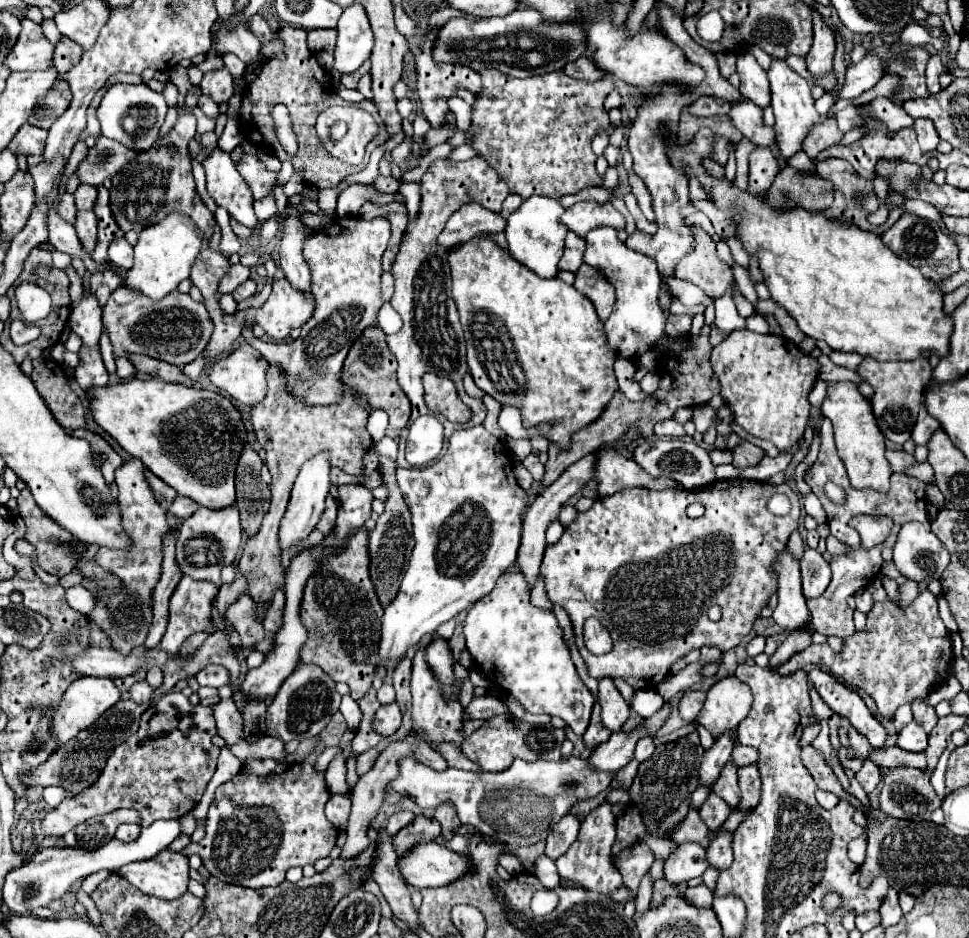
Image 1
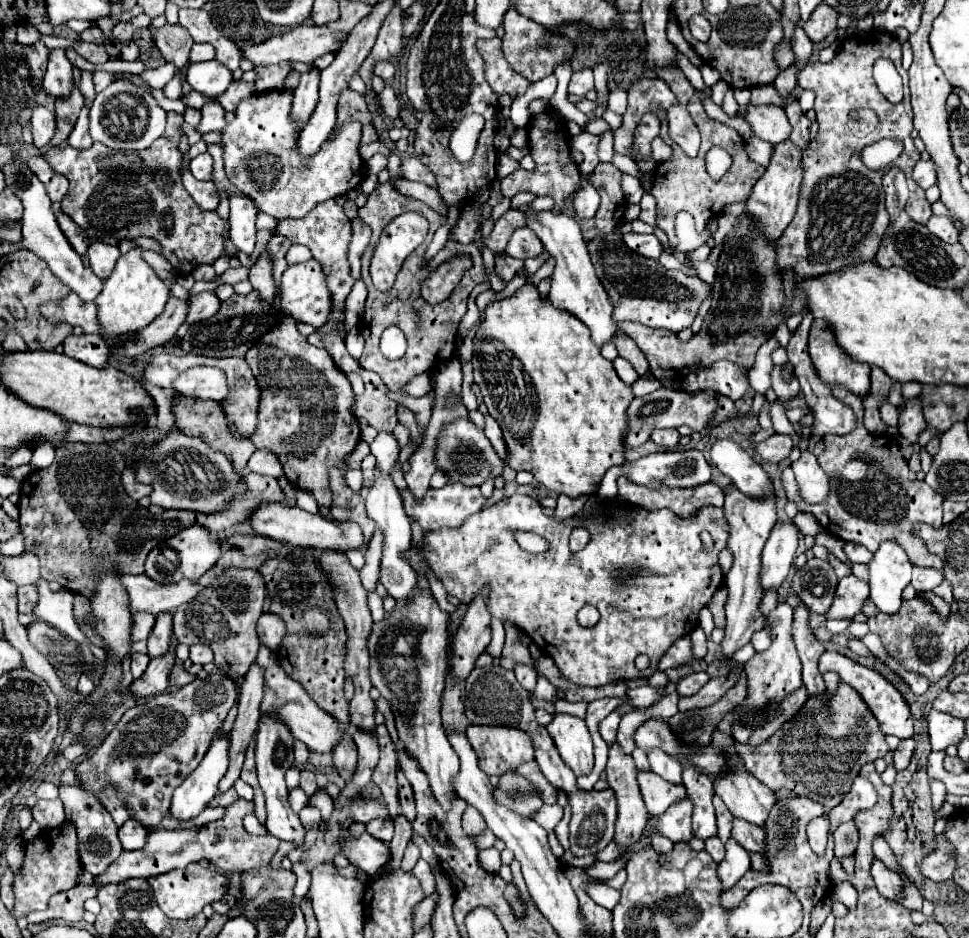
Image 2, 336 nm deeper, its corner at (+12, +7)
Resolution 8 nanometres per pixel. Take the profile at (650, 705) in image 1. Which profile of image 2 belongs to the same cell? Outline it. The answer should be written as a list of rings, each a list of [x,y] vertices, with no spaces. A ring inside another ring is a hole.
[[[613,710],[607,718],[603,718],[599,722],[599,734],[607,742],[607,746],[613,746],[617,742],[617,726],[619,726],[619,720],[621,720],[621,714],[617,710]]]

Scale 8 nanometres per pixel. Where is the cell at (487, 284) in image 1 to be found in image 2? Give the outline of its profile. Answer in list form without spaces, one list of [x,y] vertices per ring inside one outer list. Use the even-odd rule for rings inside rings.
[[[525,284],[523,288],[519,288],[511,298],[505,298],[501,302],[493,302],[487,306],[485,310],[485,322],[479,326],[479,332],[473,340],[475,344],[475,354],[473,354],[473,368],[475,368],[475,384],[479,386],[481,394],[483,394],[483,402],[489,410],[489,414],[499,422],[501,430],[503,430],[503,438],[505,438],[505,446],[509,450],[509,466],[515,470],[515,472],[521,472],[521,470],[527,470],[535,476],[535,480],[539,484],[543,484],[545,488],[553,490],[555,494],[565,494],[565,496],[573,496],[573,498],[579,498],[579,496],[591,496],[591,494],[597,494],[599,486],[601,486],[601,478],[603,474],[611,468],[611,466],[623,466],[625,464],[625,434],[629,430],[629,422],[627,422],[627,408],[629,408],[629,402],[635,398],[633,392],[631,392],[631,386],[625,384],[613,364],[609,360],[605,360],[601,356],[601,348],[595,346],[591,342],[591,336],[589,336],[589,328],[585,324],[581,324],[575,316],[567,314],[565,310],[559,310],[555,306],[551,306],[549,300],[541,300],[539,298],[539,292],[535,286],[529,286]],[[519,368],[523,368],[523,372],[531,378],[531,384],[519,384]]]

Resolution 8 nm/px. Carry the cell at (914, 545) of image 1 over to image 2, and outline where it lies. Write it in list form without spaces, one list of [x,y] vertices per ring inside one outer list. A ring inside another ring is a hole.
[[[883,542],[869,560],[871,600],[885,614],[901,608],[901,592],[911,582],[911,564],[905,550],[895,542]]]

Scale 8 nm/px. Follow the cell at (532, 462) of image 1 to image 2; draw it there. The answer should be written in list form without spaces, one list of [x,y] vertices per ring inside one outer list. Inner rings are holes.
[[[485,414],[485,436],[489,438],[489,442],[493,444],[493,448],[497,450],[497,454],[505,460],[507,458],[507,448],[505,448],[505,442],[503,442],[503,434],[501,434],[501,428],[499,428],[499,424],[489,416],[489,414]]]

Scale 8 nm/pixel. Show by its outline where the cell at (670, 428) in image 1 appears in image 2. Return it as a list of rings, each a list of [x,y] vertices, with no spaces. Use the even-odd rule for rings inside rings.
[[[655,430],[651,434],[651,440],[657,446],[665,446],[665,448],[675,448],[679,444],[679,432],[677,430]]]

